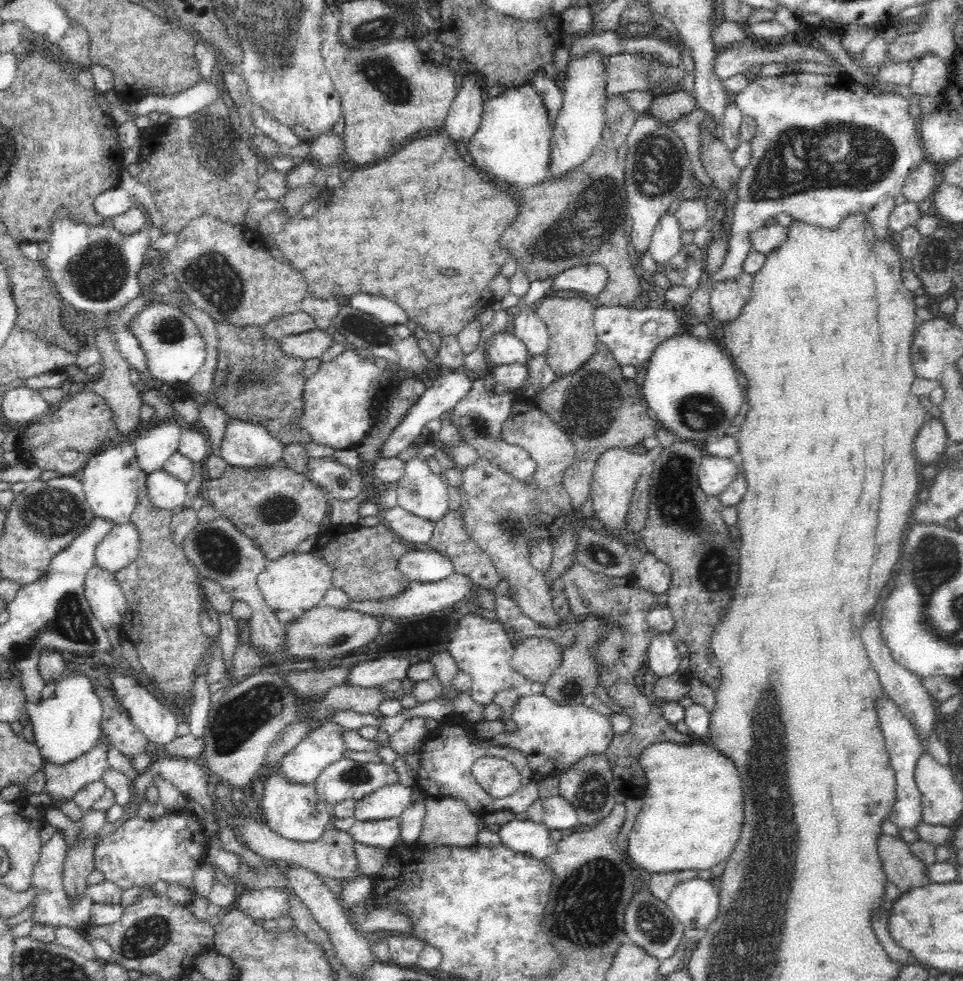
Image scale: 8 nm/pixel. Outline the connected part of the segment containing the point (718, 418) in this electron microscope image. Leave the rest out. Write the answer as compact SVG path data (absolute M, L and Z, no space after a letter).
M676 334L664 340L652 353L648 360L646 380L640 387L641 395L646 399L649 410L655 412L658 427L672 432L677 440L686 440L703 444L711 439L720 439L726 436L726 431L732 425L732 420L744 404L745 389L736 379L736 370L733 360L722 352L720 346L712 342L713 338L701 340L692 334Z

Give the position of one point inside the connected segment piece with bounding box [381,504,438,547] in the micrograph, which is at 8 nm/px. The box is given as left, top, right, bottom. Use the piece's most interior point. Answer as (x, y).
(413, 530)

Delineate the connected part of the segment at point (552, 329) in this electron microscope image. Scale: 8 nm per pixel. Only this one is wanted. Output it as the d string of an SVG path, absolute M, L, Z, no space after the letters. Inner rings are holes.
M550 296L538 304L536 315L545 323L549 333L546 359L558 379L562 379L565 375L572 375L593 358L592 354L596 352L598 342L597 335L594 334L594 314L593 304L584 298Z

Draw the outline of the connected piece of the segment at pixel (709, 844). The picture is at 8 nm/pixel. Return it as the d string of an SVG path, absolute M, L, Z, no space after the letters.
M657 742L639 754L648 783L626 854L648 872L710 870L732 854L742 822L744 794L734 762L706 742Z

